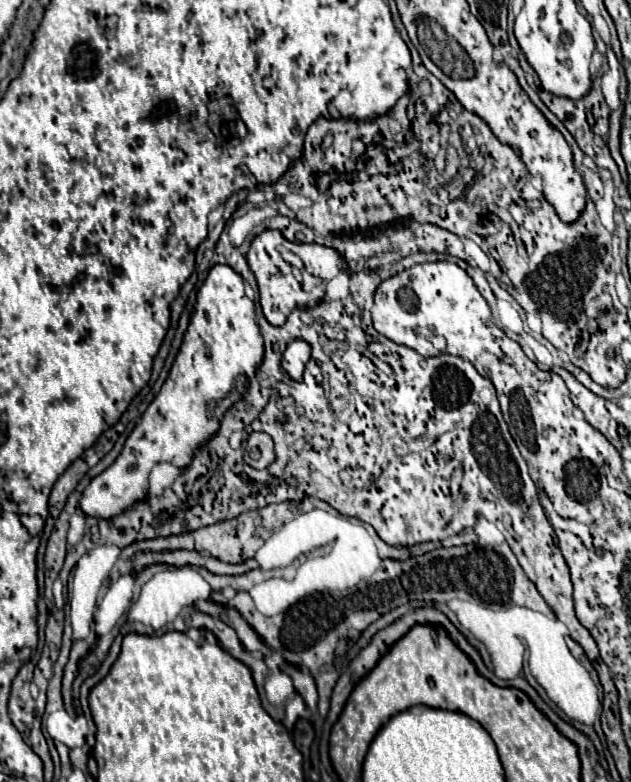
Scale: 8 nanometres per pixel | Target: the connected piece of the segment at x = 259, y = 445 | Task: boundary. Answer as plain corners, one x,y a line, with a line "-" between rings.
252,432
244,448
244,460
256,470
266,470
276,460
272,438
264,432

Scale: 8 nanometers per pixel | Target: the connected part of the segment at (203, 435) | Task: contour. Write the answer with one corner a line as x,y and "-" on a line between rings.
218,264
210,270
208,278
204,280
202,288
198,290
198,300
194,306
194,314
190,326
184,334
180,352
172,364
172,370
162,384
158,396
152,400
148,410
144,412
140,424
128,436
120,456
108,466
102,474
92,478
80,498
80,508
86,516
110,520
124,510
132,508
138,500
148,498
148,474
158,462
168,462
176,468
186,468
192,462
194,452
200,450
220,428
220,418
226,410
230,410
246,392
246,384
254,378
256,370
264,360
264,340
260,336
256,316
254,316
254,302
244,294
244,280
236,274
230,266

